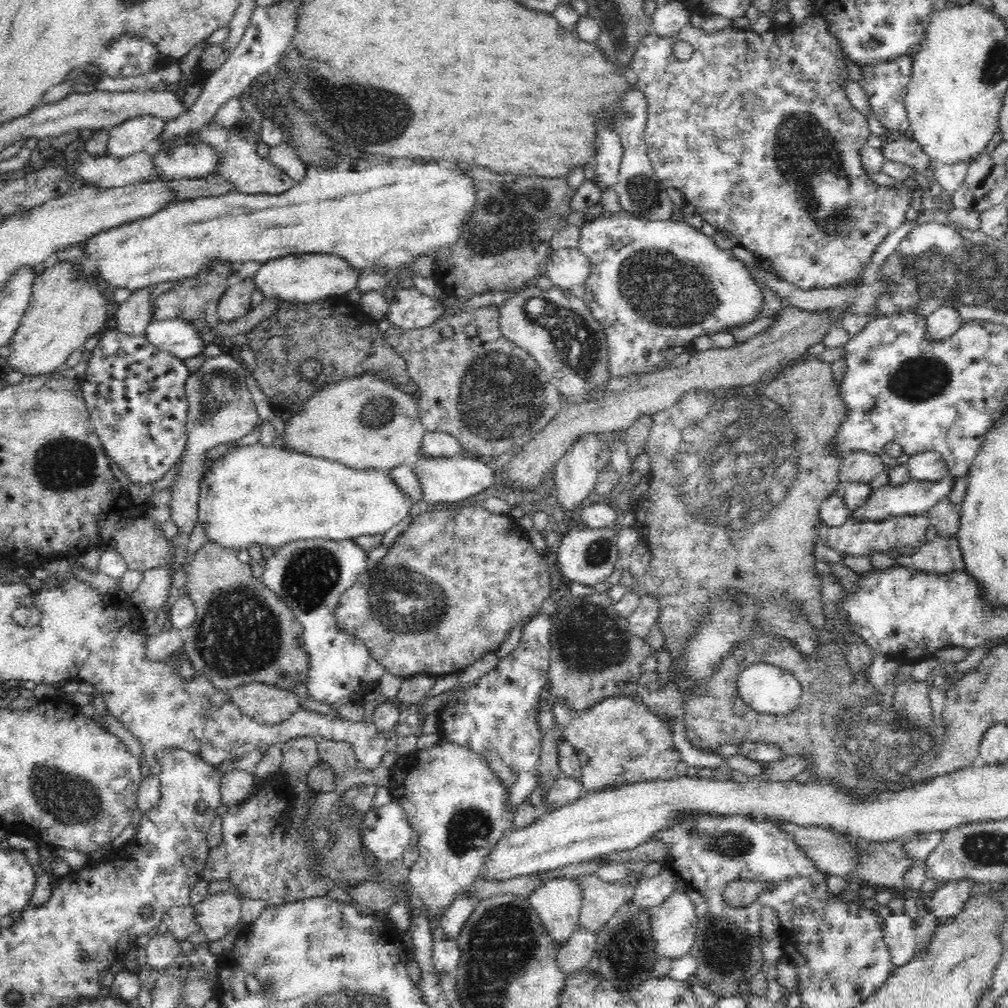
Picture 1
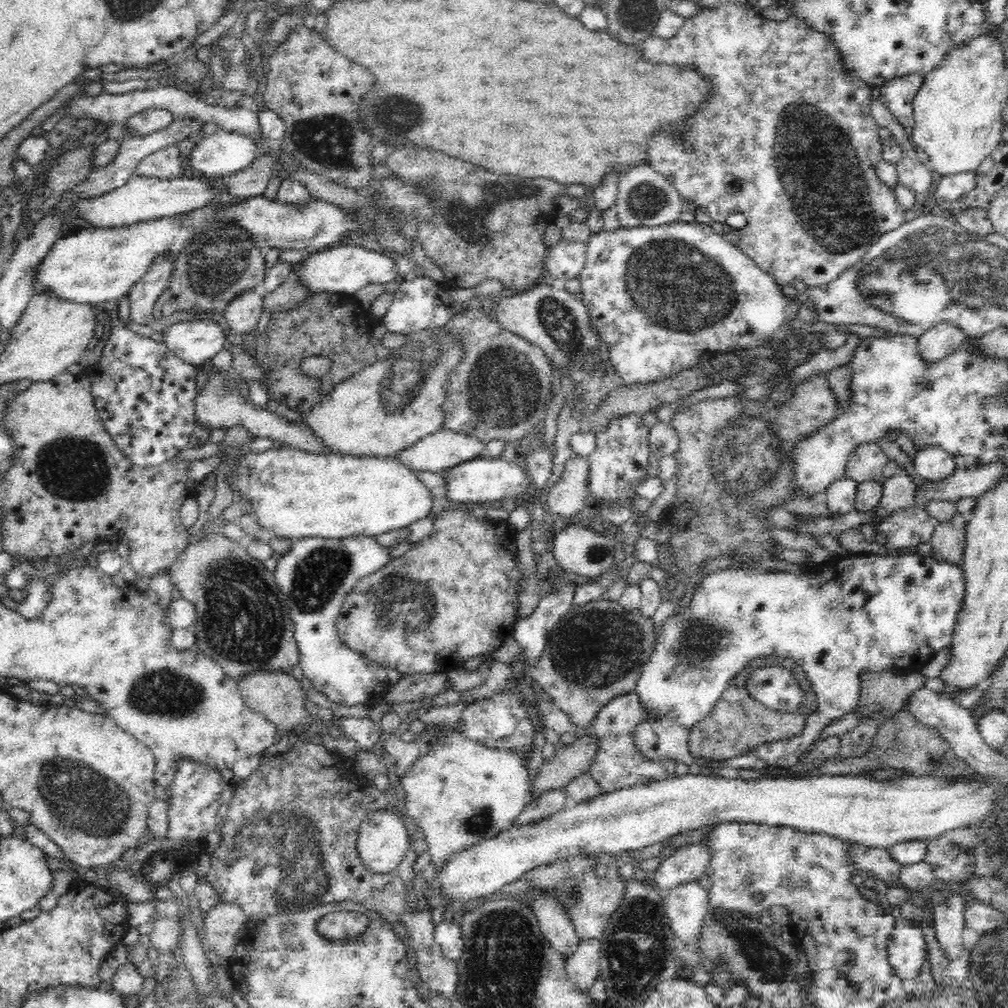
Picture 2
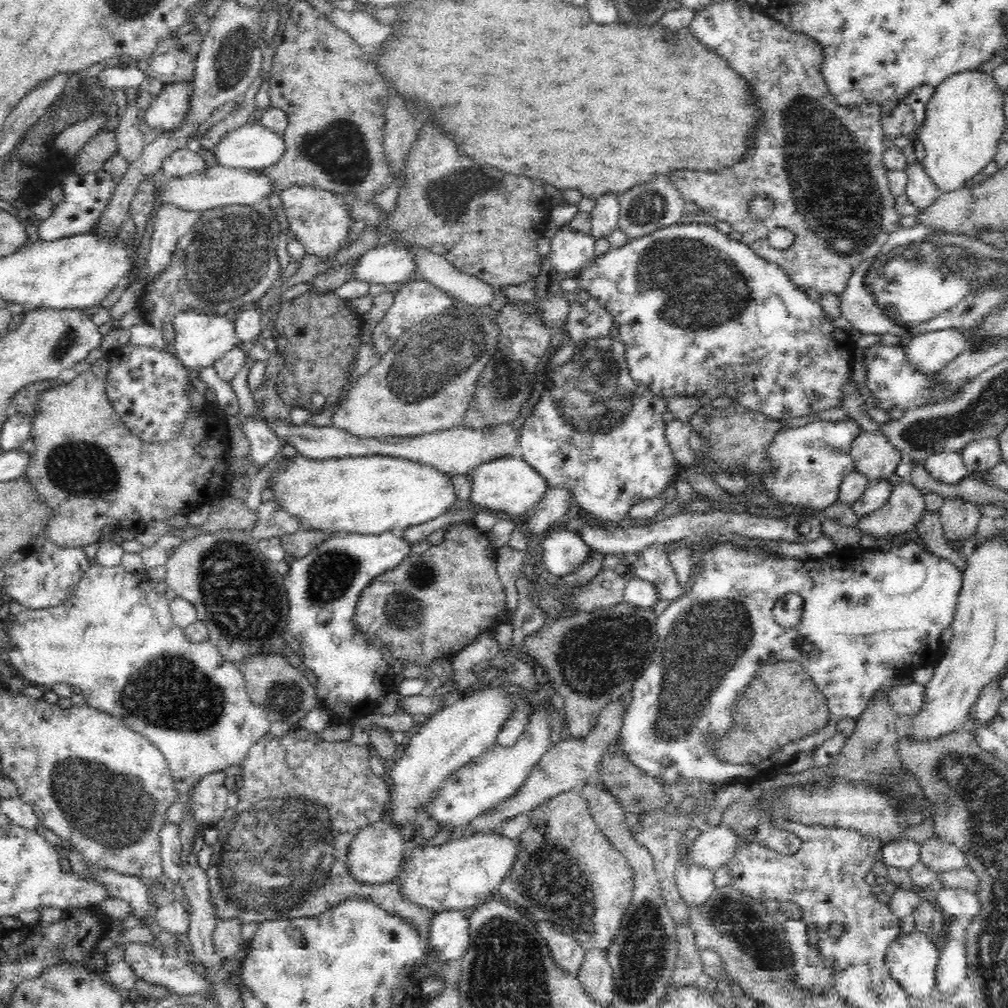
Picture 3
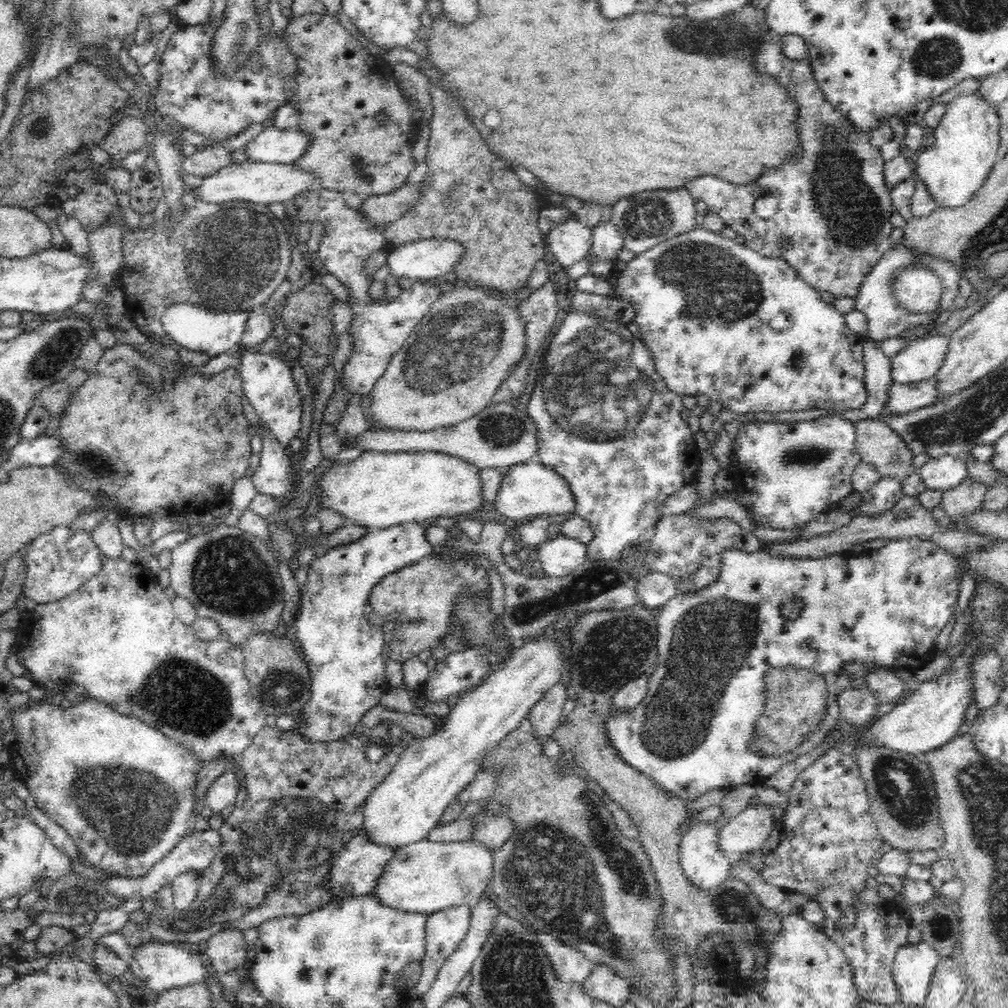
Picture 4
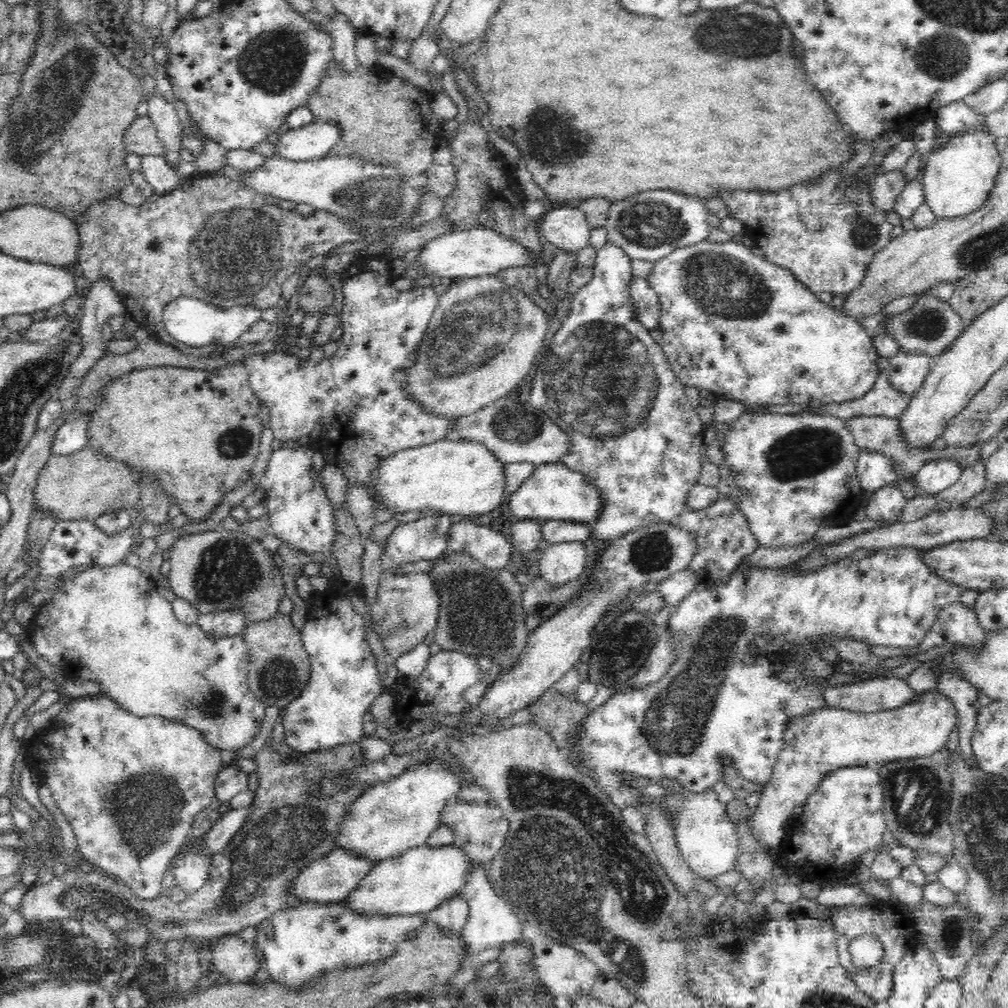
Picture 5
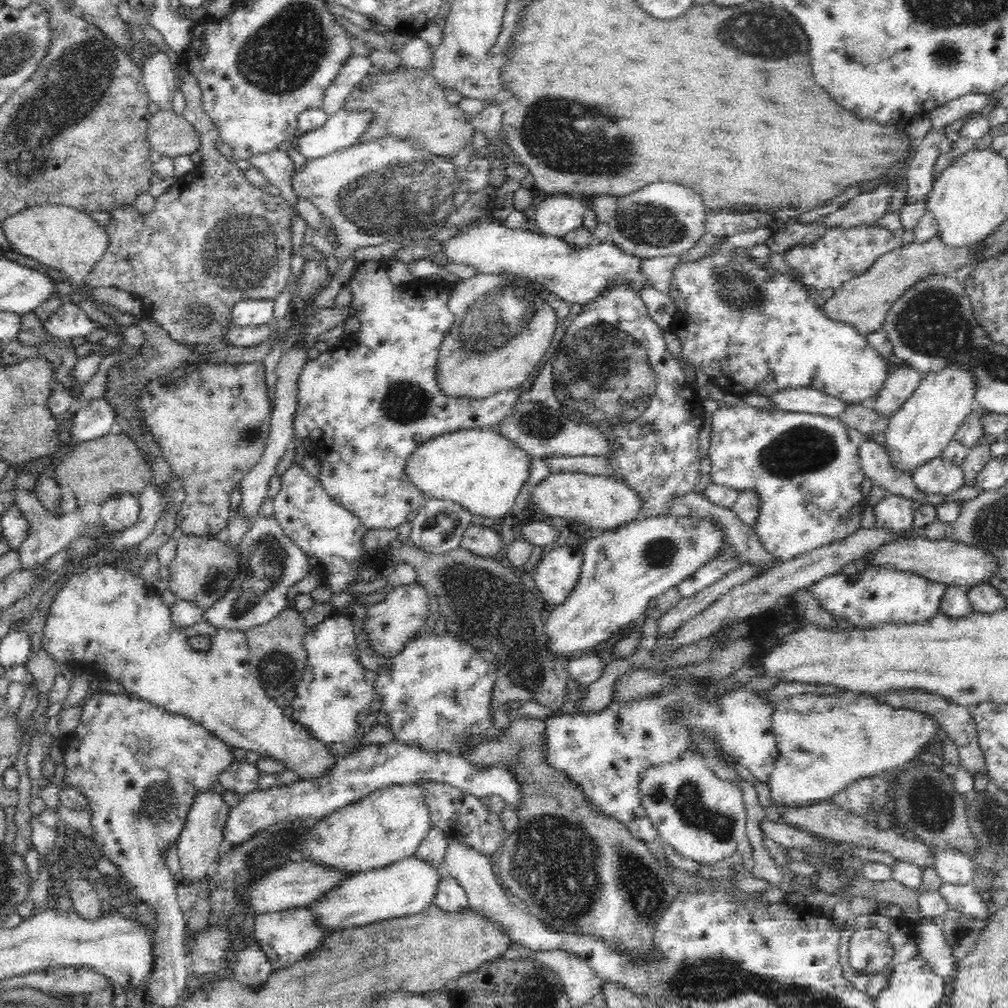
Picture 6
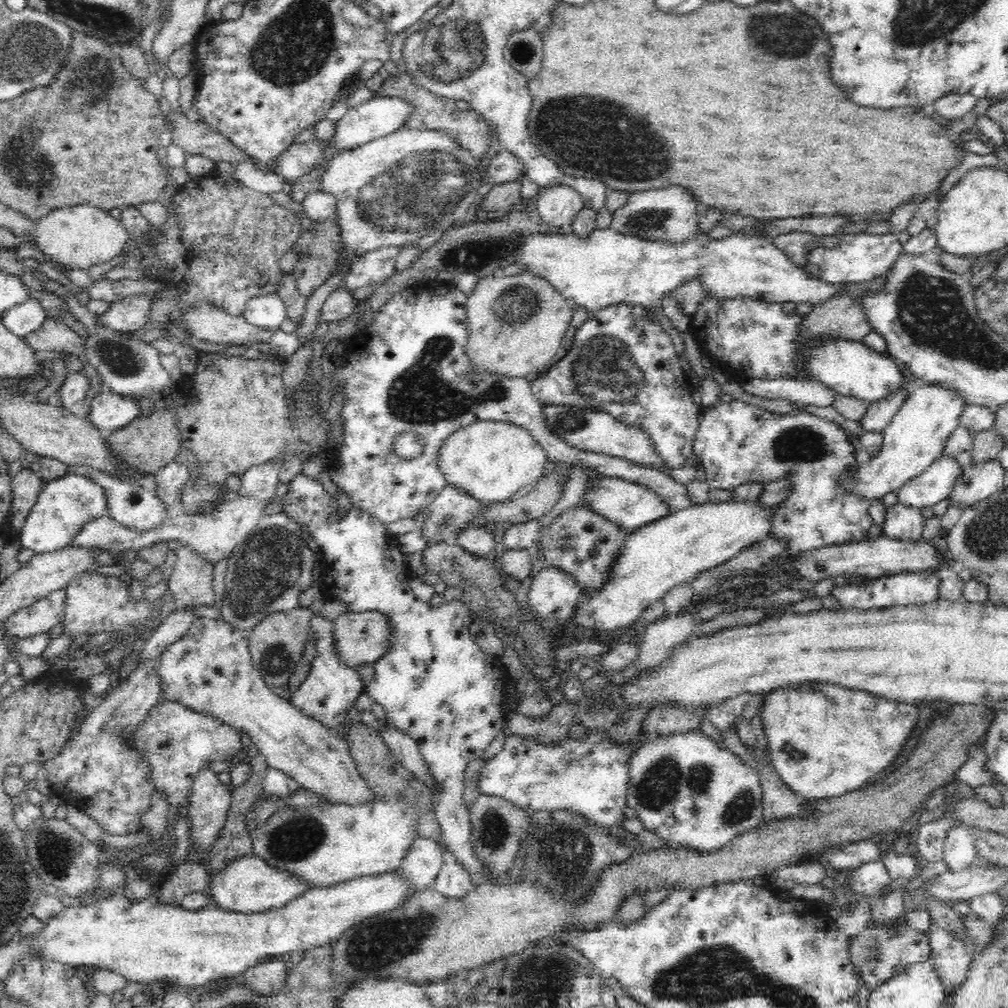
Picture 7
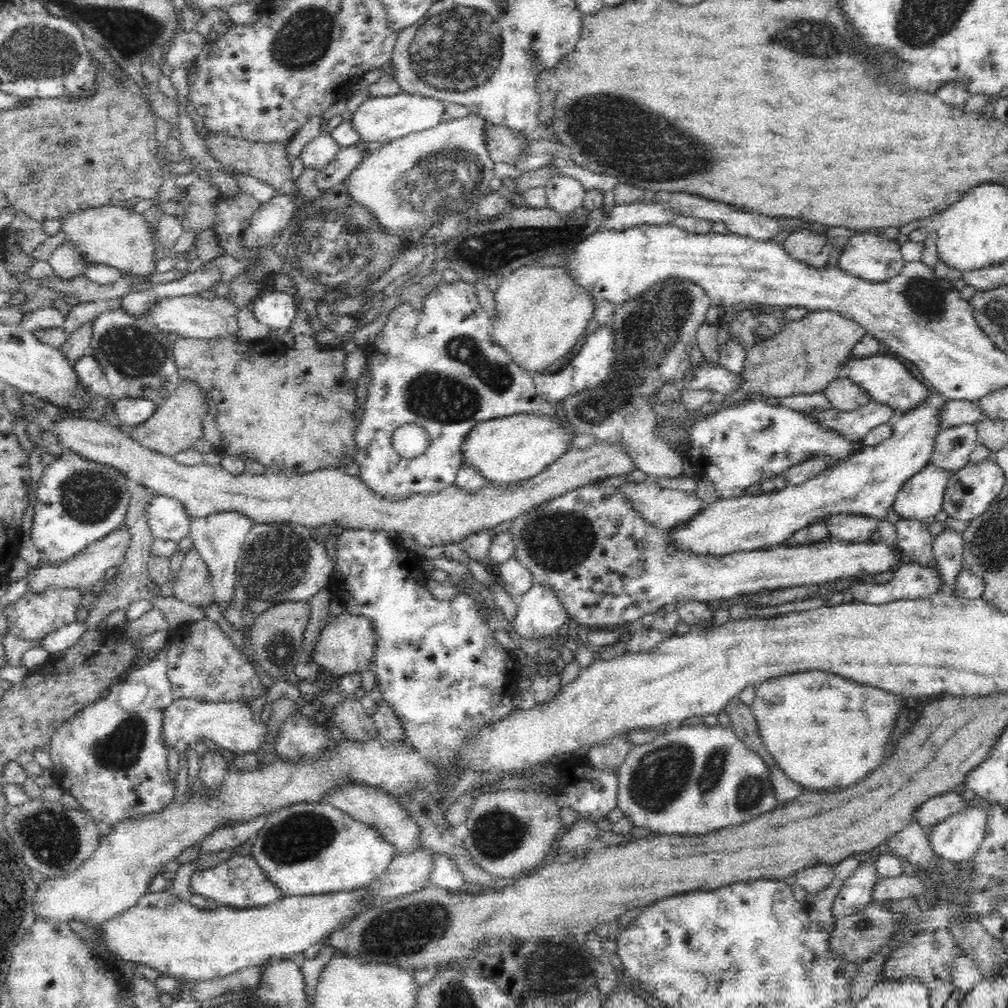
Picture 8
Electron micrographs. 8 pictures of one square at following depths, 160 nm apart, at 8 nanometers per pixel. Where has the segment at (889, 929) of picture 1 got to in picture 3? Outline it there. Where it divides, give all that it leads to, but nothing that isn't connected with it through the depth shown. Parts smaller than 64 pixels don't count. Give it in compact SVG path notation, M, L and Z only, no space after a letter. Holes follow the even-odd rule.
M921 932L901 933L888 948L886 964L892 978L908 993L914 1002L932 996L935 988L935 972L940 960L939 948Z

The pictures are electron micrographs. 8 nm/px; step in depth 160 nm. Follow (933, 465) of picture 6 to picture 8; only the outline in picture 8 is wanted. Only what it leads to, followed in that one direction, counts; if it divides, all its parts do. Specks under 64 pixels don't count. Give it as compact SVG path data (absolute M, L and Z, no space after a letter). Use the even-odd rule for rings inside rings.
M926 465L902 485L892 505L894 512L902 520L921 521L938 516L943 510L949 476L941 468Z

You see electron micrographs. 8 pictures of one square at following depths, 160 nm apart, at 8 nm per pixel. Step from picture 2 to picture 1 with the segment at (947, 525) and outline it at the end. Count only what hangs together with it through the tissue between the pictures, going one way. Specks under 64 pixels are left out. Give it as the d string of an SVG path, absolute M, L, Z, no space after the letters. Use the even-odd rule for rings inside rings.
M936 535L928 544L916 548L916 553L908 556L908 564L921 572L950 573L965 571L965 563L957 536Z

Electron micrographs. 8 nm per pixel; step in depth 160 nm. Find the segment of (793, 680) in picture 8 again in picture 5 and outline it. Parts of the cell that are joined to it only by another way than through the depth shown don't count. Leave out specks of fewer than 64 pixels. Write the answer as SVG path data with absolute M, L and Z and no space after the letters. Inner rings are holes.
M926 691L910 704L892 710L858 712L824 704L801 715L794 715L787 721L783 730L783 745L778 753L778 760L772 776L760 790L760 800L752 822L747 825L748 828L758 841L775 849L781 848L786 841L782 826L793 819L794 810L806 807L810 796L814 796L822 788L824 779L834 775L834 772L840 771L841 768L882 767L884 764L930 757L934 752L940 752L944 748L949 734L956 727L956 716L957 710L952 701L938 691Z

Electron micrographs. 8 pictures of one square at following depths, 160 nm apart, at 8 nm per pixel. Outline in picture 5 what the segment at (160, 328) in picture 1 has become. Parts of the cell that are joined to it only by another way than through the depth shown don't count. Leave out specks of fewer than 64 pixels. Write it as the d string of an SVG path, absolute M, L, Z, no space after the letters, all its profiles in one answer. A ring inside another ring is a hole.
M178 297L166 306L164 315L165 331L168 332L173 338L190 346L202 346L216 341L218 344L226 346L229 343L237 344L241 335L247 332L253 324L262 318L262 309L256 305L238 305L230 307L229 309L221 310L212 304L208 304L205 300L197 299L194 297Z

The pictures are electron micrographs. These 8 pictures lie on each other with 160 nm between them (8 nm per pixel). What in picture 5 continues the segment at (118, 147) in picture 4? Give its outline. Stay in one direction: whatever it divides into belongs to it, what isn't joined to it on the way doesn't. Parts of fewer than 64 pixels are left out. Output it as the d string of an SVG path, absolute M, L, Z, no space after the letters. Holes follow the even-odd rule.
M142 116L132 124L125 141L131 154L163 157L168 154L168 147L160 139L156 124L148 116Z

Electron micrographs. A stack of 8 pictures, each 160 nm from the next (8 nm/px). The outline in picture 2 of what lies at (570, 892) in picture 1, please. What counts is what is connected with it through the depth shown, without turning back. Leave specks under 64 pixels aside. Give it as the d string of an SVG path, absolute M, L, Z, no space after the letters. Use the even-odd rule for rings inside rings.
M538 896L530 905L537 916L541 933L549 940L551 947L565 959L576 954L581 938L562 905L551 896Z

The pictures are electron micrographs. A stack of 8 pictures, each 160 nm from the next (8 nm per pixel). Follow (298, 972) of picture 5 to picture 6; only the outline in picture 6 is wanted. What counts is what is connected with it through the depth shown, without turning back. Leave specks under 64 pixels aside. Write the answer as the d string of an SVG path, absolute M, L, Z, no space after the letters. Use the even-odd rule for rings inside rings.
M308 907L290 908L290 910L274 914L258 915L254 920L254 938L257 942L267 944L266 946L277 957L277 960L284 966L288 966L301 961L308 951L320 947L322 939L329 934L311 922L312 920L313 912L310 912Z

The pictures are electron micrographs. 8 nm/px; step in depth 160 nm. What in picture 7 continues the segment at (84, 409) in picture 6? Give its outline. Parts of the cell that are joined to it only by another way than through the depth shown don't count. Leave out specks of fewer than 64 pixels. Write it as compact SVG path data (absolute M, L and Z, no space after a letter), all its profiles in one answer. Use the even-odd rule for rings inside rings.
M101 391L94 396L88 419L105 433L128 426L142 414L142 407L133 396L119 395L112 391Z

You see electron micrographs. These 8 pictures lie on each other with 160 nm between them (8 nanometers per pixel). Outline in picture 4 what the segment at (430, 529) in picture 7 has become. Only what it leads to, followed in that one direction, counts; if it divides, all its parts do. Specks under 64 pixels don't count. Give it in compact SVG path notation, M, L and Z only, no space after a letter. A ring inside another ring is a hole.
M408 522L398 526L392 526L390 528L370 529L369 534L365 538L362 538L359 542L330 548L328 552L324 554L324 556L320 558L315 557L312 560L312 563L307 568L308 580L304 585L299 585L300 594L302 595L302 604L300 604L297 618L294 623L296 638L298 639L298 644L300 644L299 650L301 650L305 662L308 663L307 666L309 667L309 672L311 673L312 694L310 695L308 702L299 710L299 719L293 728L293 730L296 731L304 740L307 740L311 743L326 743L336 740L344 740L348 735L357 734L357 732L354 731L357 730L356 726L359 726L358 728L362 729L360 722L362 722L362 718L364 718L364 714L366 714L368 710L372 710L374 706L380 705L382 693L388 687L387 681L385 680L385 666L387 662L385 662L382 658L383 651L387 650L387 638L385 634L377 631L372 620L365 619L364 609L369 603L371 591L380 582L380 580L382 580L382 578L399 572L402 568L418 563L424 558L432 557L433 552L434 546L428 539L427 526L424 526L420 523Z

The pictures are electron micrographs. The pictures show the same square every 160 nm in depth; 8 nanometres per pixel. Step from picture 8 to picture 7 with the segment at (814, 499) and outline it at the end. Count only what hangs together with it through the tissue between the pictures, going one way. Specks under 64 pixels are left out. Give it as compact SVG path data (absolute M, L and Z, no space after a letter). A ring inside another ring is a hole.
M922 385L910 390L900 410L883 430L879 451L868 462L858 464L846 477L839 480L844 495L853 495L868 502L882 500L898 492L901 486L922 474L937 458L943 455L946 441L959 425L959 416L966 404L954 390L936 385ZM728 500L674 511L665 519L643 527L626 542L619 564L609 584L592 599L578 602L572 616L575 628L588 627L603 635L630 627L642 613L674 586L690 583L700 573L728 563L740 552L762 543L774 530L776 514L782 503L766 505L760 501Z

